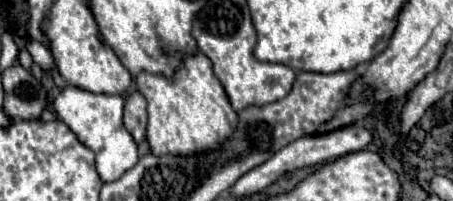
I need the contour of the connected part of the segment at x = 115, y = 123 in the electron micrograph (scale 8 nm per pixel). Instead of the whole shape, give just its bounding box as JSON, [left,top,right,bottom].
[53,86,139,182]

